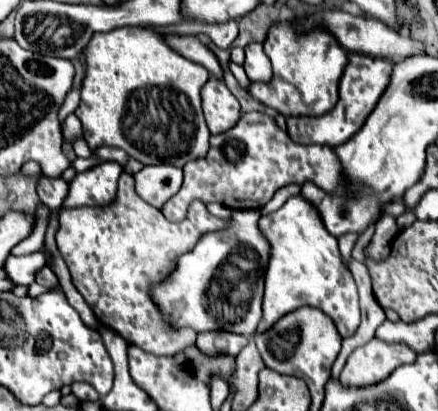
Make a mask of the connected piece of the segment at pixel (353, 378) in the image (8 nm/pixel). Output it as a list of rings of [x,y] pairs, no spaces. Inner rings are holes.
[[[373,338],[351,352],[339,380],[347,386],[369,386],[384,380],[397,366],[413,362],[415,356],[417,354],[403,342],[387,344]]]

